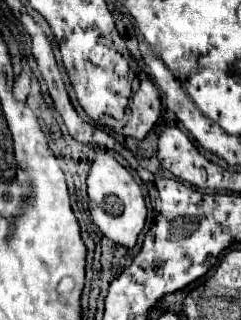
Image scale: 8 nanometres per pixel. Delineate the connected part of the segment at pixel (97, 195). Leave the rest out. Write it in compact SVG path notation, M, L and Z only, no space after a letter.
M99 154L93 160L87 176L87 194L89 194L89 212L99 230L115 244L133 248L147 216L143 192L135 182L135 178L113 156Z

